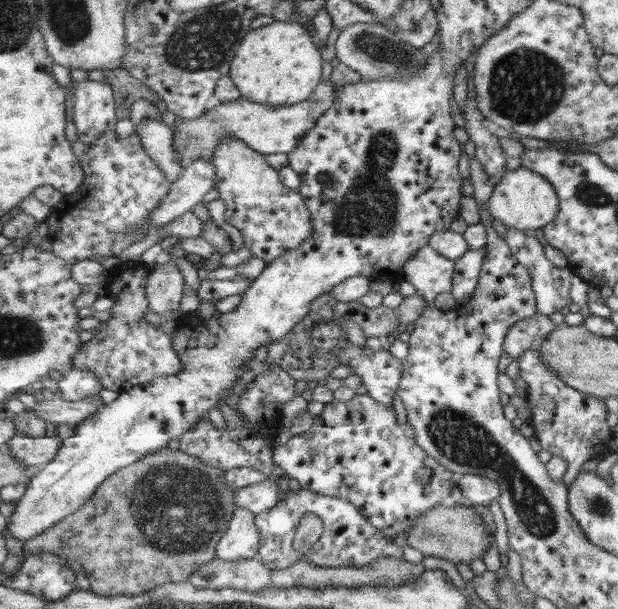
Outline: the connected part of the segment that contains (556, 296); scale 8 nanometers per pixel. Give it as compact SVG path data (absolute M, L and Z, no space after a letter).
M507 228L504 238L513 252L513 256L530 272L537 298L538 315L550 315L566 311L568 304L573 302L571 295L573 273L570 268L568 266L564 268L554 266L546 258L542 242L538 238L535 238L533 234L531 237L528 237L528 234L522 230Z

